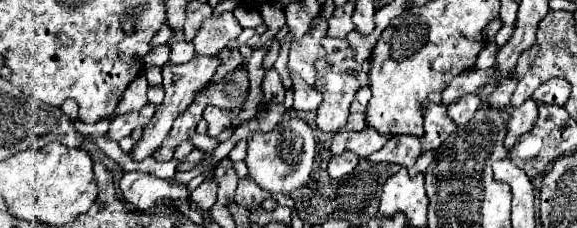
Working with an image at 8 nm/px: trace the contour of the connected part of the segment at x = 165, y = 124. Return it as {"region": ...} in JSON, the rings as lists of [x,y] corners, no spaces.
{"region":[[[193,57],[189,63],[183,63],[183,65],[173,65],[173,63],[165,63],[163,65],[163,89],[165,89],[165,99],[163,103],[157,107],[153,119],[147,123],[147,127],[143,127],[143,135],[141,139],[135,143],[135,147],[131,149],[129,157],[133,161],[143,161],[147,157],[153,155],[153,151],[163,143],[163,139],[167,137],[173,121],[193,103],[195,99],[195,93],[205,87],[209,83],[209,79],[213,77],[217,65],[221,65],[221,61],[217,57]]]}

